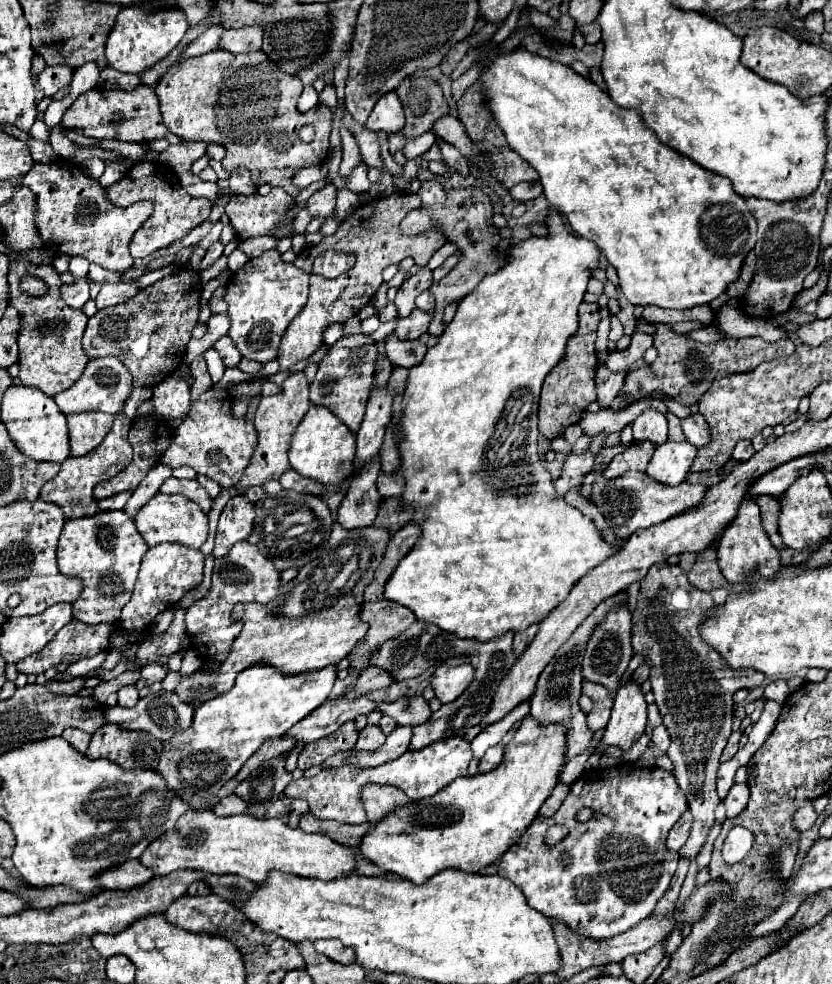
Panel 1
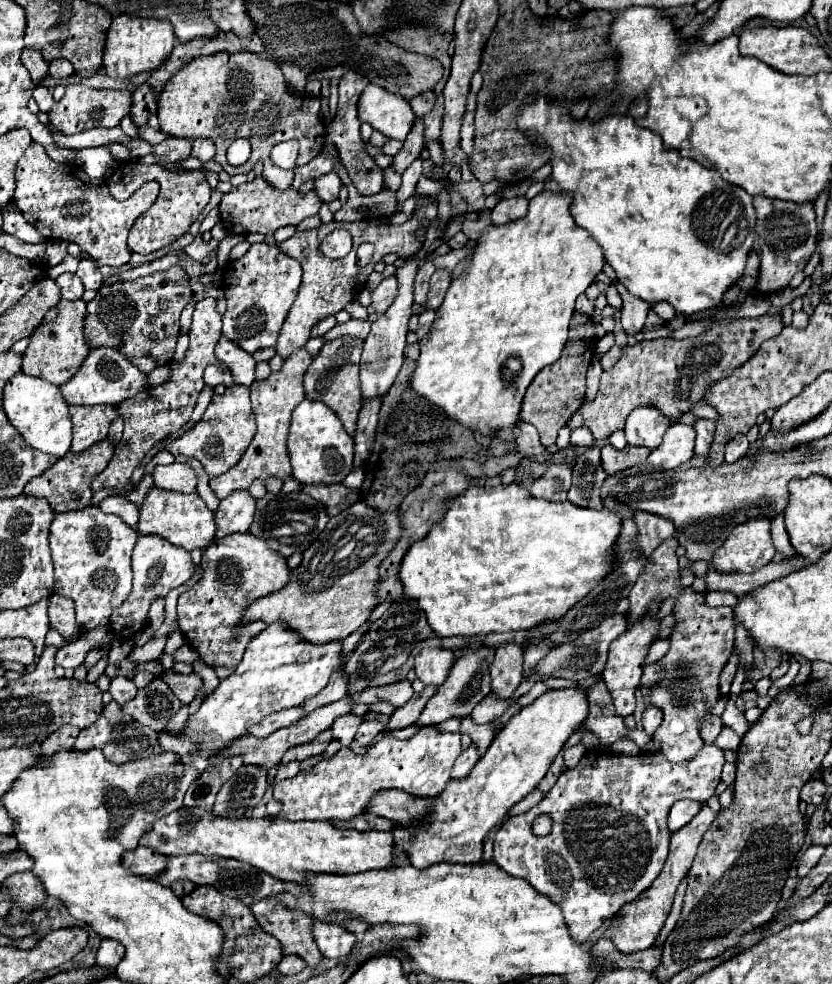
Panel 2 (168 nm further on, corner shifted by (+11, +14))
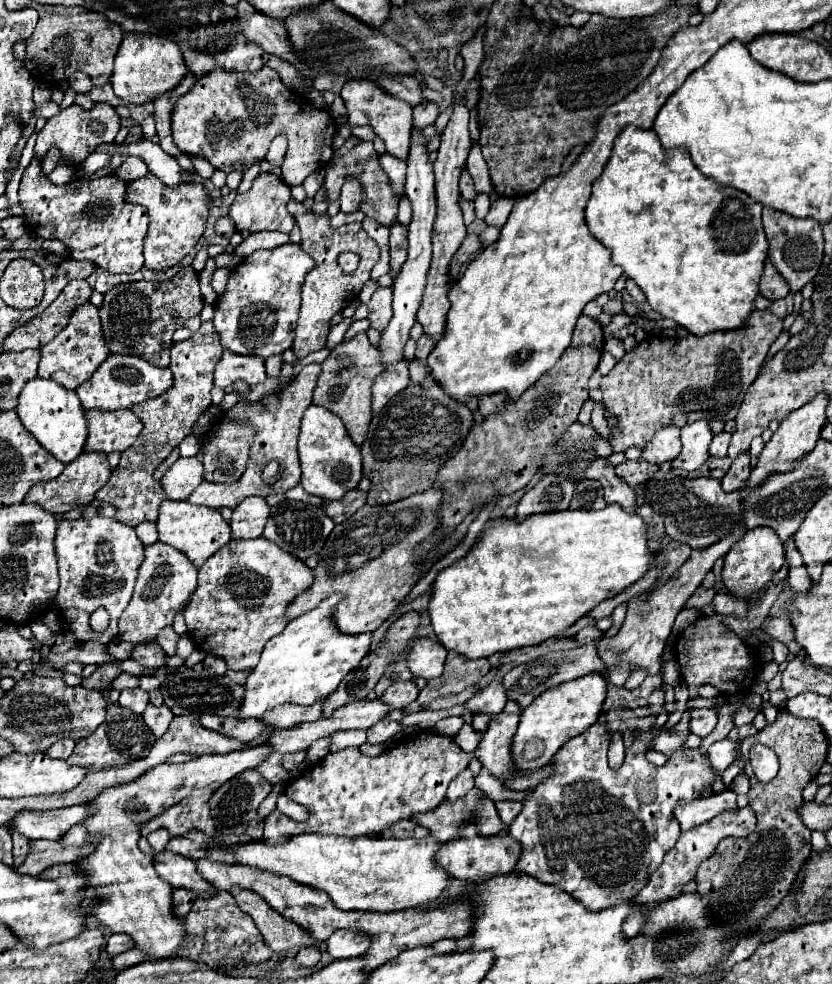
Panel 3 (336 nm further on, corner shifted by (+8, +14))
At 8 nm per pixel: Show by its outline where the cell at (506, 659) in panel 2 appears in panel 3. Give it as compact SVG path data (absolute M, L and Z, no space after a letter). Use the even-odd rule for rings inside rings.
M495 679L493 683L489 683L485 689L481 689L475 697L467 701L467 709L471 713L481 711L481 713L497 715L503 711L505 703L507 703L507 693L503 693L503 679Z

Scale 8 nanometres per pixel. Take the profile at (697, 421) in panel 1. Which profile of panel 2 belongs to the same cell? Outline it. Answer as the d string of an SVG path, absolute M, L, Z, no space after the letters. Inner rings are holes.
M698 419L694 423L694 429L696 429L696 449L694 453L700 455L700 457L706 457L710 453L710 445L712 445L712 439L714 439L714 421L708 421L708 419Z

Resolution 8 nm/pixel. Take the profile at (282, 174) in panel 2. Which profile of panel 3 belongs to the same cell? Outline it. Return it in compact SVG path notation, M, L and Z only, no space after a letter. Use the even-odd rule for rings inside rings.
M265 65L253 73L217 67L199 77L193 89L175 103L171 129L173 141L183 153L201 155L209 159L215 169L225 173L245 173L265 157L269 143L277 135L285 135L289 139L289 149L285 153L281 177L287 185L301 185L309 173L321 169L333 157L331 141L335 123L331 115L291 93L281 77Z

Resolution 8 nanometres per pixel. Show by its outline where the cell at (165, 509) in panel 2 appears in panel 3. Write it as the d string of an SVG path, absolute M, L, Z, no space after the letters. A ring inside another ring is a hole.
M163 501L163 505L159 505L159 517L155 525L159 531L159 541L185 553L197 567L201 567L215 551L219 551L231 539L229 523L221 517L217 509L191 505L189 501Z

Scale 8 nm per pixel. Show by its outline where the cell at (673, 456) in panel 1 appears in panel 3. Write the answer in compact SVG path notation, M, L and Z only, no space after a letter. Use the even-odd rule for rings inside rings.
M695 421L691 425L685 425L681 429L681 443L683 449L675 461L671 461L671 469L683 469L683 471L695 471L699 469L707 455L707 447L713 433L707 425L707 421Z

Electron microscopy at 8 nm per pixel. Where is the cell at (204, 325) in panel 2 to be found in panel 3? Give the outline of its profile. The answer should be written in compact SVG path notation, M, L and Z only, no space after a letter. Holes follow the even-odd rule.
M211 321L201 323L199 331L193 333L187 341L181 343L173 343L171 347L171 363L169 369L175 377L175 385L171 389L167 389L167 393L163 393L163 397L153 397L151 401L141 401L139 405L131 405L131 411L143 421L143 433L139 433L139 439L135 439L135 443L131 445L131 449L125 449L121 453L121 461L119 465L113 469L109 481L97 491L97 499L111 503L119 509L117 513L117 521L123 521L125 525L135 527L141 521L155 521L157 519L157 509L159 503L167 499L165 491L161 489L159 481L153 479L153 469L159 465L159 461L163 461L183 439L185 435L191 431L191 427L195 425L195 421L199 419L199 415L211 405L211 387L213 387L213 367L221 357L221 341L219 341L219 333L215 333L215 327L211 325Z

